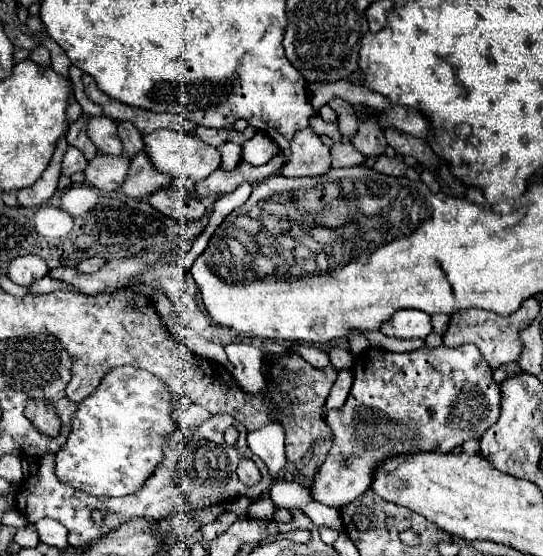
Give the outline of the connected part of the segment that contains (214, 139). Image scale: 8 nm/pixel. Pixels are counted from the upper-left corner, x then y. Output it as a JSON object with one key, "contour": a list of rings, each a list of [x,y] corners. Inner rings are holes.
{"contour":[[[198,127],[196,129],[196,135],[206,141],[208,145],[214,145],[214,147],[220,147],[224,143],[236,143],[236,145],[242,145],[244,141],[252,139],[256,133],[256,129],[252,127],[246,127],[244,131],[236,131],[236,129],[208,129],[208,127]]]}

